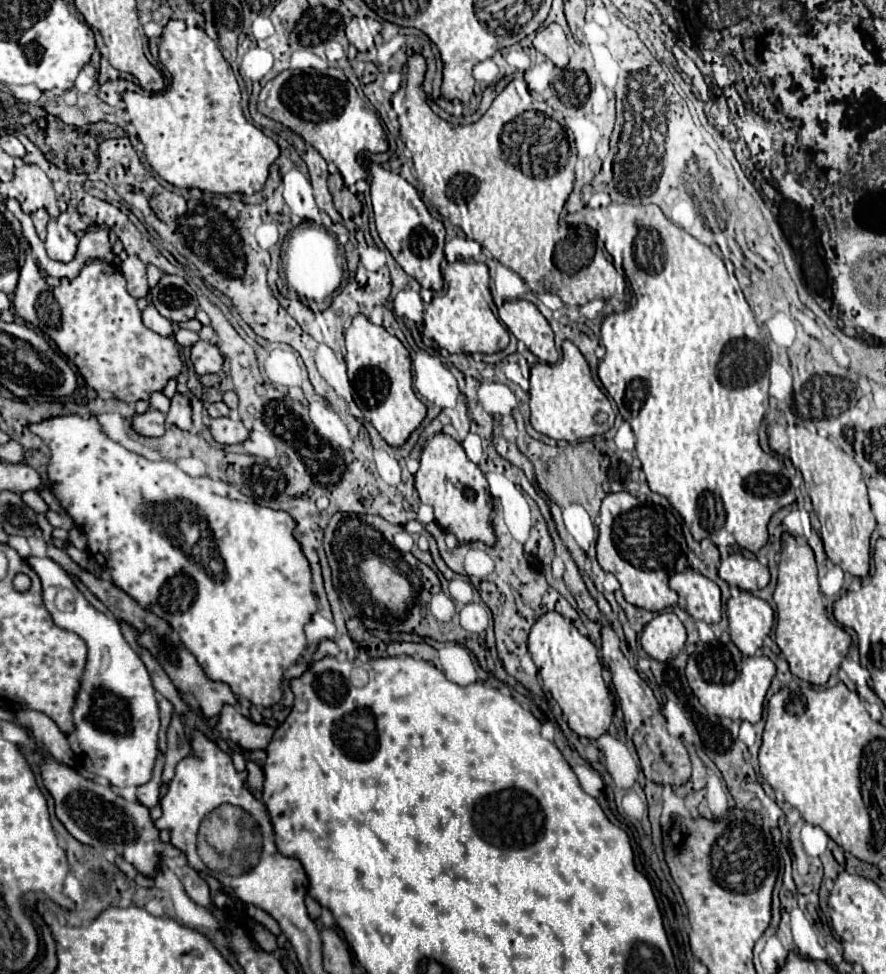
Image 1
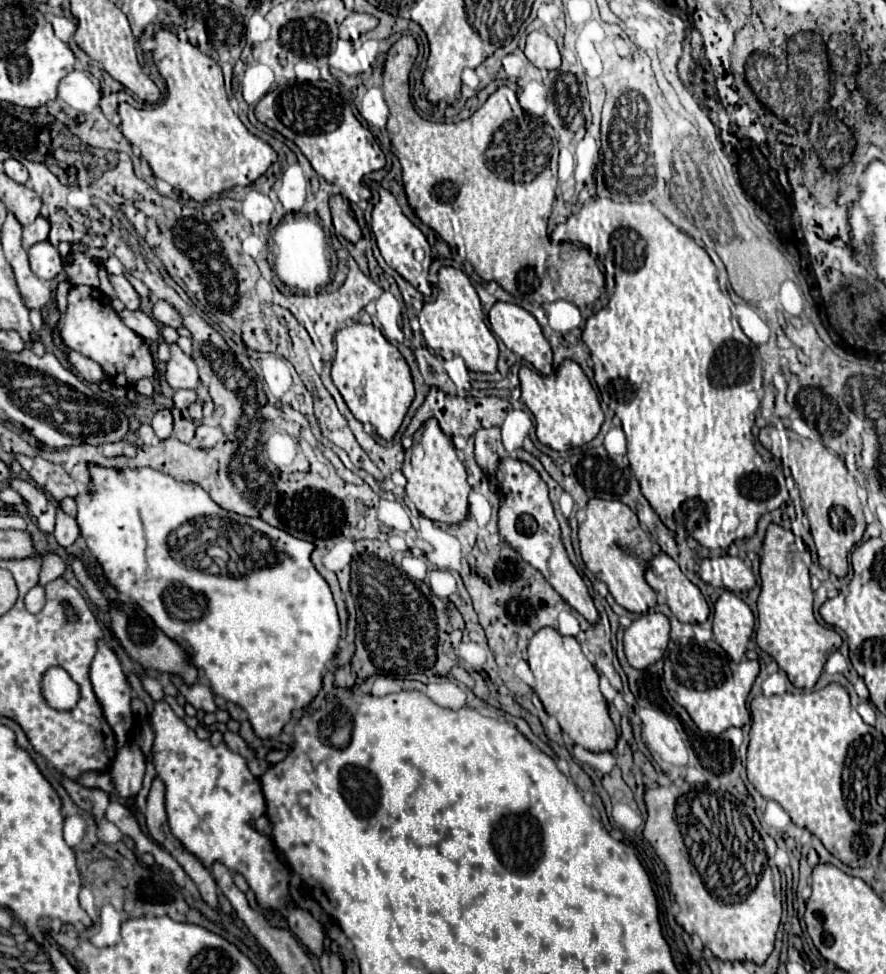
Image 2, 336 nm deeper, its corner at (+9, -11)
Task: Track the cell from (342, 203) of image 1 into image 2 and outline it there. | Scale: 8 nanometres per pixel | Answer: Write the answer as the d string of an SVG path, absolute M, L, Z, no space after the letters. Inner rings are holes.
M333 196L329 200L329 206L331 206L332 222L337 234L341 234L345 240L349 242L357 242L362 237L361 228L355 220L355 214L349 206L349 202L343 198L343 196Z

